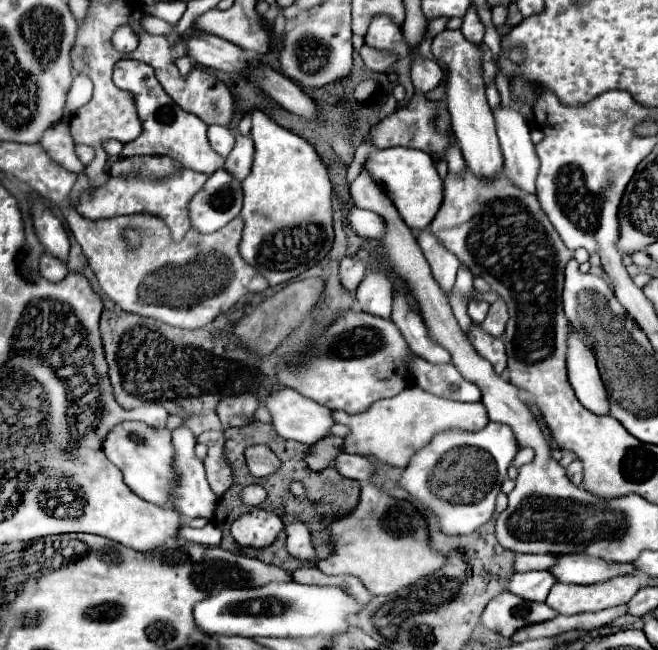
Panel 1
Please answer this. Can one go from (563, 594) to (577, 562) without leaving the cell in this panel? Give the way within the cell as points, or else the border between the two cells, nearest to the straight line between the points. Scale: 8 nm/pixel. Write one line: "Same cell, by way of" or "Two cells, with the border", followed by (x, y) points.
Two cells, with the border (557, 582), (593, 585), (612, 579), (612, 577), (636, 573)

